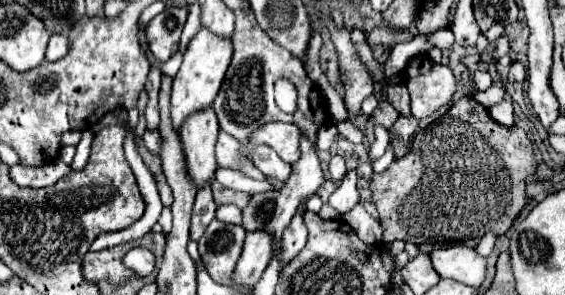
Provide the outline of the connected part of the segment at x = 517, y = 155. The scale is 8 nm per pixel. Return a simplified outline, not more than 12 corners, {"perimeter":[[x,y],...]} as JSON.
{"perimeter":[[475,98],[373,174],[383,240],[501,236],[533,146]]}

